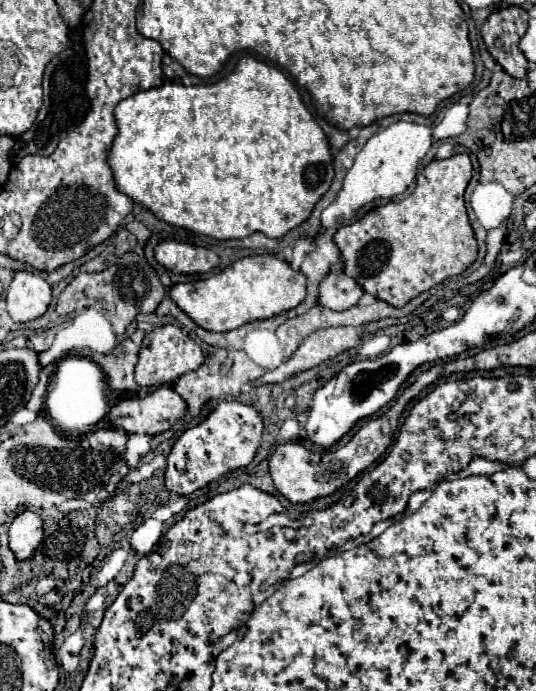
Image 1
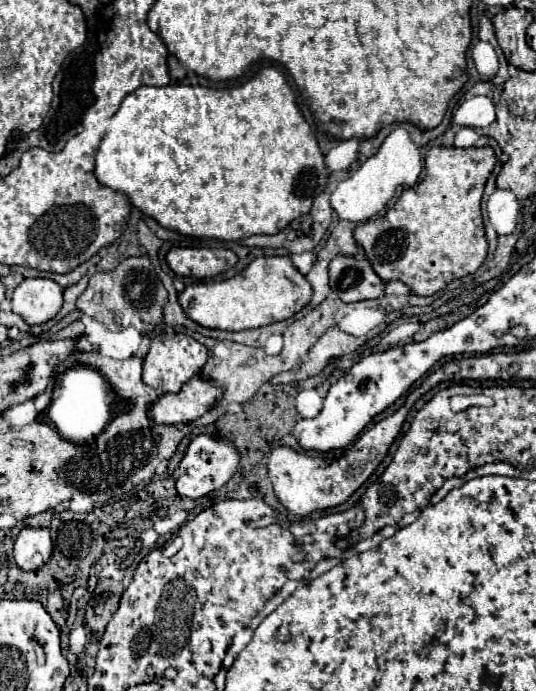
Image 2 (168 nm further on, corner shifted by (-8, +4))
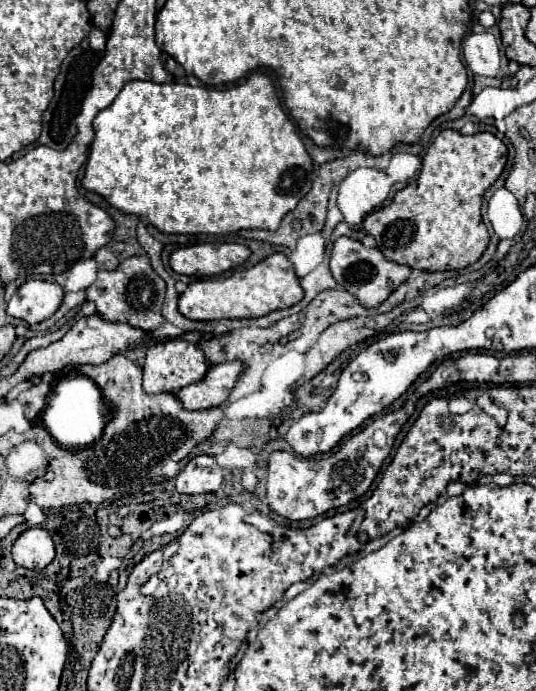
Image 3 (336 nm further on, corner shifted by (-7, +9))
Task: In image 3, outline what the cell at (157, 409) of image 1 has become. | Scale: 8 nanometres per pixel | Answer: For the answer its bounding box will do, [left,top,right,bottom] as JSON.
[177,361,245,409]

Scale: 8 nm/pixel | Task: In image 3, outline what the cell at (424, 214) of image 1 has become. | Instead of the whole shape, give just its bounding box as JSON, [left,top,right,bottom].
[363,129,507,271]

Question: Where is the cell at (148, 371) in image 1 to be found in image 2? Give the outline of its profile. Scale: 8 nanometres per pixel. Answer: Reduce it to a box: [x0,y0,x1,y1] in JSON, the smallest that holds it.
[142,332,208,394]

